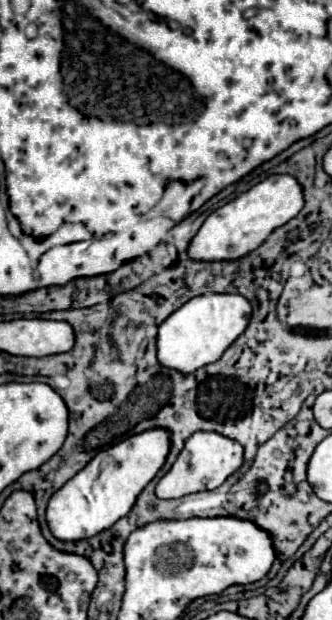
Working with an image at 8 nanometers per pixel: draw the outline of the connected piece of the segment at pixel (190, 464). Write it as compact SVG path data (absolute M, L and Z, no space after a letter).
M199 430L185 440L181 454L177 456L171 470L157 482L155 494L159 498L181 498L185 494L215 490L221 486L237 468L243 464L243 446L231 438L225 438L217 432Z

